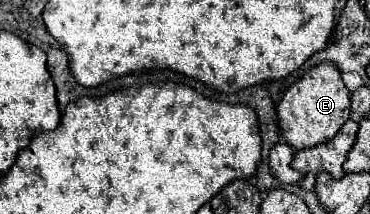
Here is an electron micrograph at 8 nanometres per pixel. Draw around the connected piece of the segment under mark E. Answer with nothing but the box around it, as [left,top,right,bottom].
[276,62,350,150]

